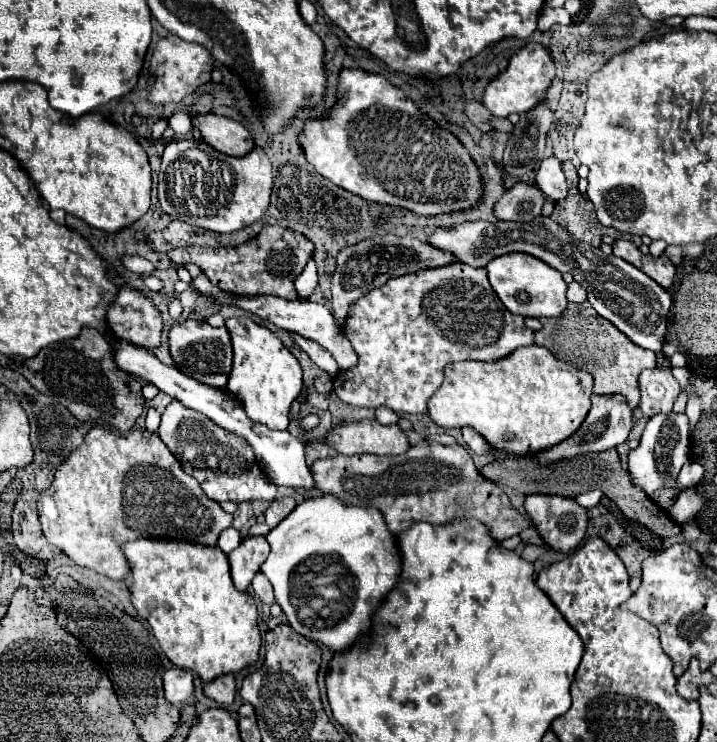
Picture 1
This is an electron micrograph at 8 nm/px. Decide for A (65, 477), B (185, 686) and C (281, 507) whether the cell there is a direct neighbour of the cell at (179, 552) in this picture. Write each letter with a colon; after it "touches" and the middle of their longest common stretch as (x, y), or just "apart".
A: touches (157, 537)
B: touches (185, 669)
C: apart

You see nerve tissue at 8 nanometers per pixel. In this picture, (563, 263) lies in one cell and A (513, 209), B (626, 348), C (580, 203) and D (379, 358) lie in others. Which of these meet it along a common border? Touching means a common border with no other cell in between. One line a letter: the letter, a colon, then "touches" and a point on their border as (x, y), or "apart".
A: touches (519, 221)
B: touches (608, 320)
C: touches (572, 233)
D: touches (470, 265)

